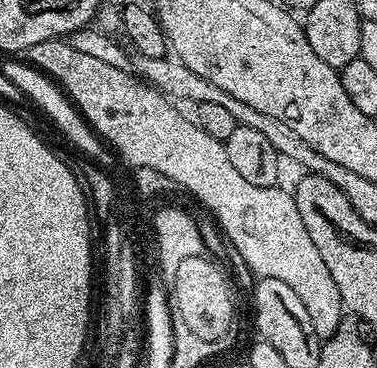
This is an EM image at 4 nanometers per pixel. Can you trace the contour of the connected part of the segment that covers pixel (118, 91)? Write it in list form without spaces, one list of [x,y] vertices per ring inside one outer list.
[[[65,39],[33,43],[25,51],[25,57],[67,94],[87,124],[95,121],[94,132],[107,145],[115,141],[126,156],[140,163],[140,168],[163,165],[163,173],[172,173],[176,180],[184,181],[186,192],[192,193],[215,216],[216,223],[256,278],[281,279],[281,283],[293,287],[297,299],[305,303],[305,311],[309,311],[320,339],[337,331],[345,314],[341,291],[337,291],[329,267],[325,267],[317,246],[309,239],[301,211],[297,211],[295,198],[288,190],[286,193],[283,187],[274,185],[253,187],[229,163],[223,142],[213,139],[190,116],[182,117],[164,94],[134,72],[109,67],[109,63],[94,55],[73,51]]]

